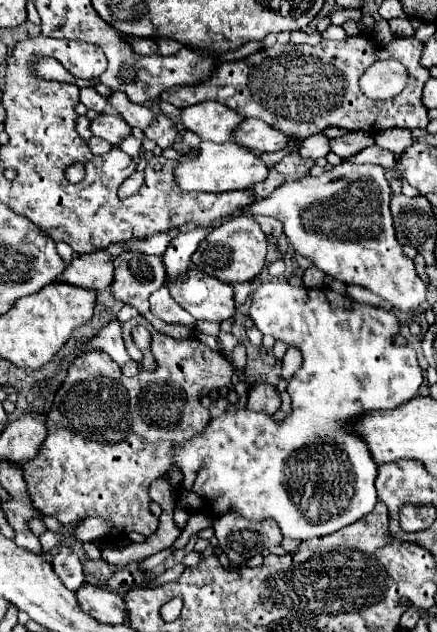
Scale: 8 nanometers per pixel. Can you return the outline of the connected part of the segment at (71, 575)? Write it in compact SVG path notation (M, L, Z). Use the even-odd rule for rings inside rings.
M61 547L61 551L53 559L53 569L63 585L71 591L77 591L77 587L81 587L81 583L85 581L83 565L79 557L71 551L71 547Z

